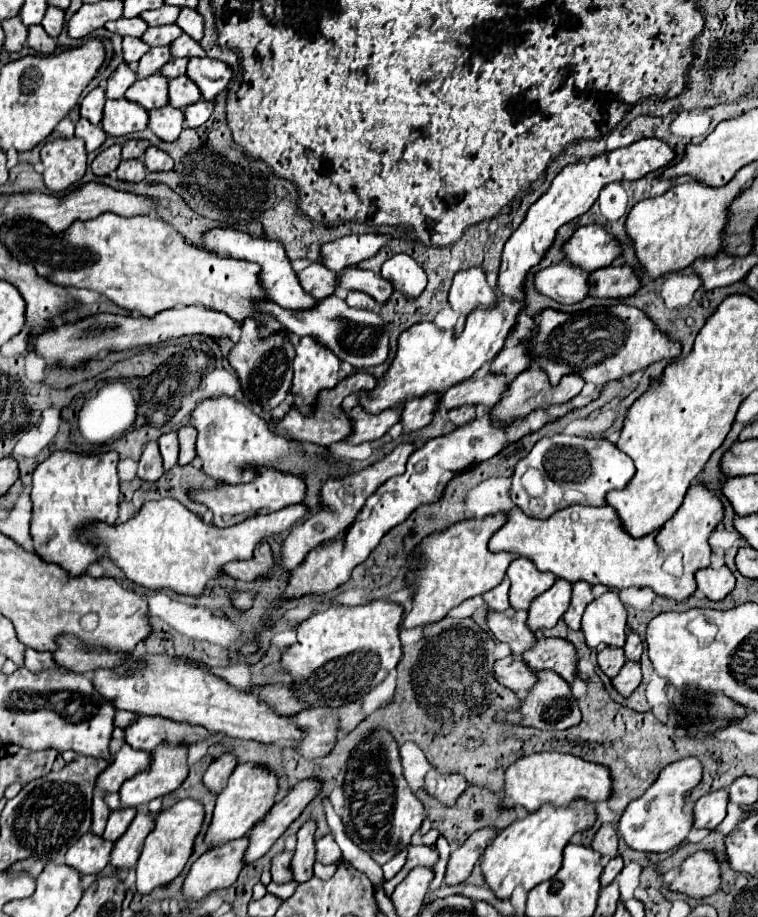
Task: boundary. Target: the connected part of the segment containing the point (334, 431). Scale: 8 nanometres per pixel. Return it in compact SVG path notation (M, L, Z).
M355 372L351 376L347 376L345 380L341 380L335 388L327 390L327 392L319 392L319 404L315 404L315 416L303 416L303 412L295 412L295 408L291 406L289 412L279 418L279 420L273 420L277 430L285 430L293 440L299 440L299 442L313 442L317 446L331 446L333 442L339 442L347 436L347 432L351 432L351 422L349 418L343 414L341 410L341 402L345 396L349 396L351 392L359 392L359 390L371 390L375 388L377 380L367 374L367 372Z

